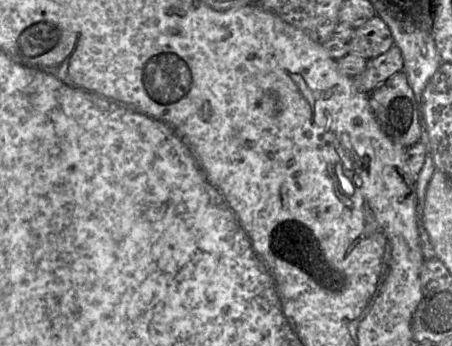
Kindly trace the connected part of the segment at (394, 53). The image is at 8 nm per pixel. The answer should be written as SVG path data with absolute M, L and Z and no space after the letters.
M393 45L387 52L383 53L382 55L376 58L368 59L365 70L359 76L350 78L353 80L355 87L359 91L364 93L371 93L392 75L402 71L403 66L404 60L402 52L396 45Z

